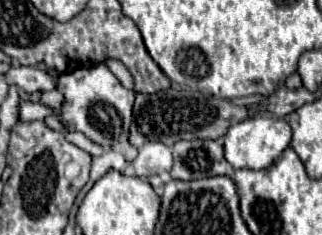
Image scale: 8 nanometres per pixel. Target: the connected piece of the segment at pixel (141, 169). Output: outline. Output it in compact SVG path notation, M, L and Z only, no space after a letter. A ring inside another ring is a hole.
M160 141L144 143L138 149L138 157L134 159L132 165L134 165L138 177L160 175L160 173L172 169L172 151L168 145L164 145Z

